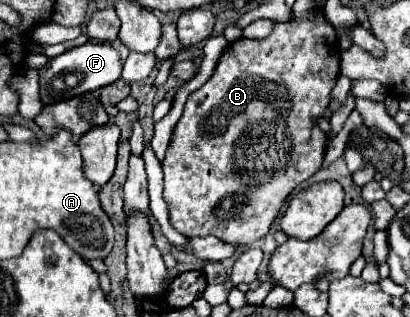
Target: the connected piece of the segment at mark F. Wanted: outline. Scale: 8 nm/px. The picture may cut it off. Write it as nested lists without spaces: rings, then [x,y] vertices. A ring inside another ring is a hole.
[[[85,42],[83,46],[71,48],[61,56],[53,58],[47,66],[39,68],[39,86],[41,86],[41,102],[53,104],[77,94],[93,92],[101,86],[113,84],[121,76],[121,58],[119,52],[109,42]]]

